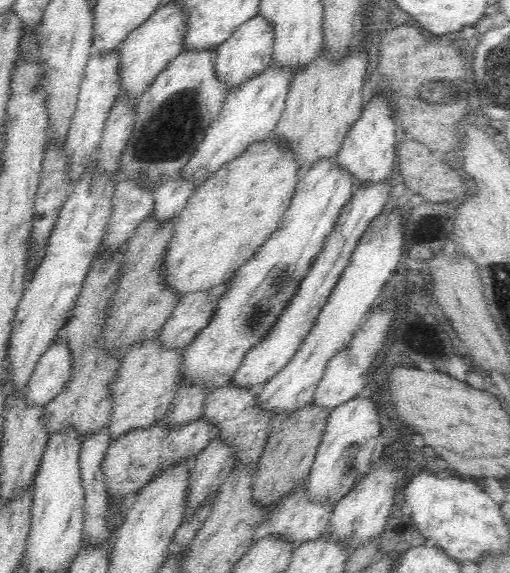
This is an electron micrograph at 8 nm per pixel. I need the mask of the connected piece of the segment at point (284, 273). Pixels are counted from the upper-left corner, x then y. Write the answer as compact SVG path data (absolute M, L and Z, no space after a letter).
M324 159L302 172L278 228L256 255L234 273L226 284L227 288L215 298L216 310L210 322L180 352L177 389L196 385L204 393L209 393L228 386L246 353L269 333L300 288L302 279L322 252L328 235L334 230L337 218L354 191L352 175L340 169L336 161Z

